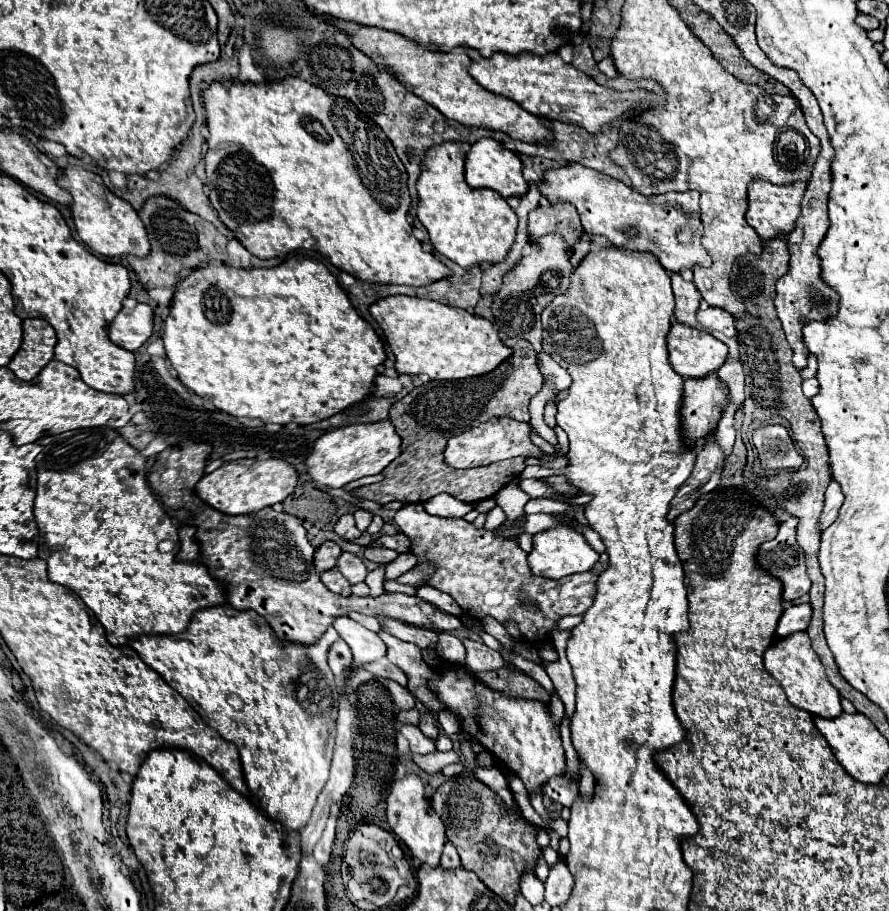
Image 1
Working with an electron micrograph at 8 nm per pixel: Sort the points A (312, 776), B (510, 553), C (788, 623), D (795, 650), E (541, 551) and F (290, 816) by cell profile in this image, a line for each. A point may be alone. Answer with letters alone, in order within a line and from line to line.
A F
B
C
D
E

